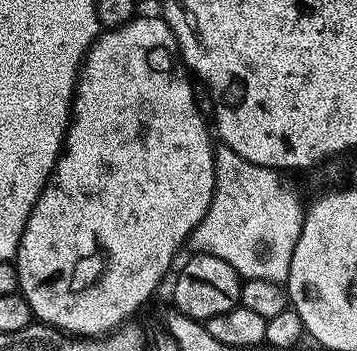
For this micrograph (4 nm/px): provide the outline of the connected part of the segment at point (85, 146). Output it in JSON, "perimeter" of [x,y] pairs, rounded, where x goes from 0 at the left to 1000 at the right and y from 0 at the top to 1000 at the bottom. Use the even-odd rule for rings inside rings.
{"perimeter":[[[378,46],[356,71],[331,71],[319,83],[277,91],[275,108],[252,128],[218,202],[218,231],[207,242],[196,350],[185,362],[174,433],[162,439],[162,459],[129,513],[129,530],[112,544],[112,567],[101,567],[101,590],[90,590],[90,613],[78,613],[67,670],[50,695],[50,818],[115,923],[148,926],[176,946],[224,954],[294,954],[361,917],[373,906],[364,900],[440,829],[443,809],[462,795],[465,775],[499,721],[499,707],[524,695],[532,664],[555,644],[560,624],[571,624],[599,553],[599,413],[588,402],[583,345],[566,333],[541,288],[546,245],[535,211],[513,188],[510,160],[499,154],[487,91],[451,46]]]}

